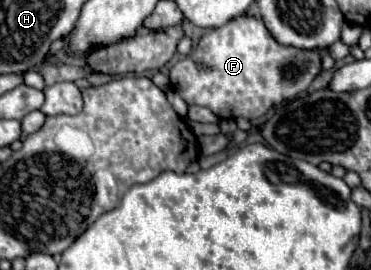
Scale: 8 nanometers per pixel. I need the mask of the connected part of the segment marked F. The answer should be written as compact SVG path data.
M237 16L225 26L207 32L197 48L171 68L171 84L187 104L205 106L219 118L243 116L255 120L271 106L289 102L307 90L319 72L319 52L281 46L271 38L261 18Z

